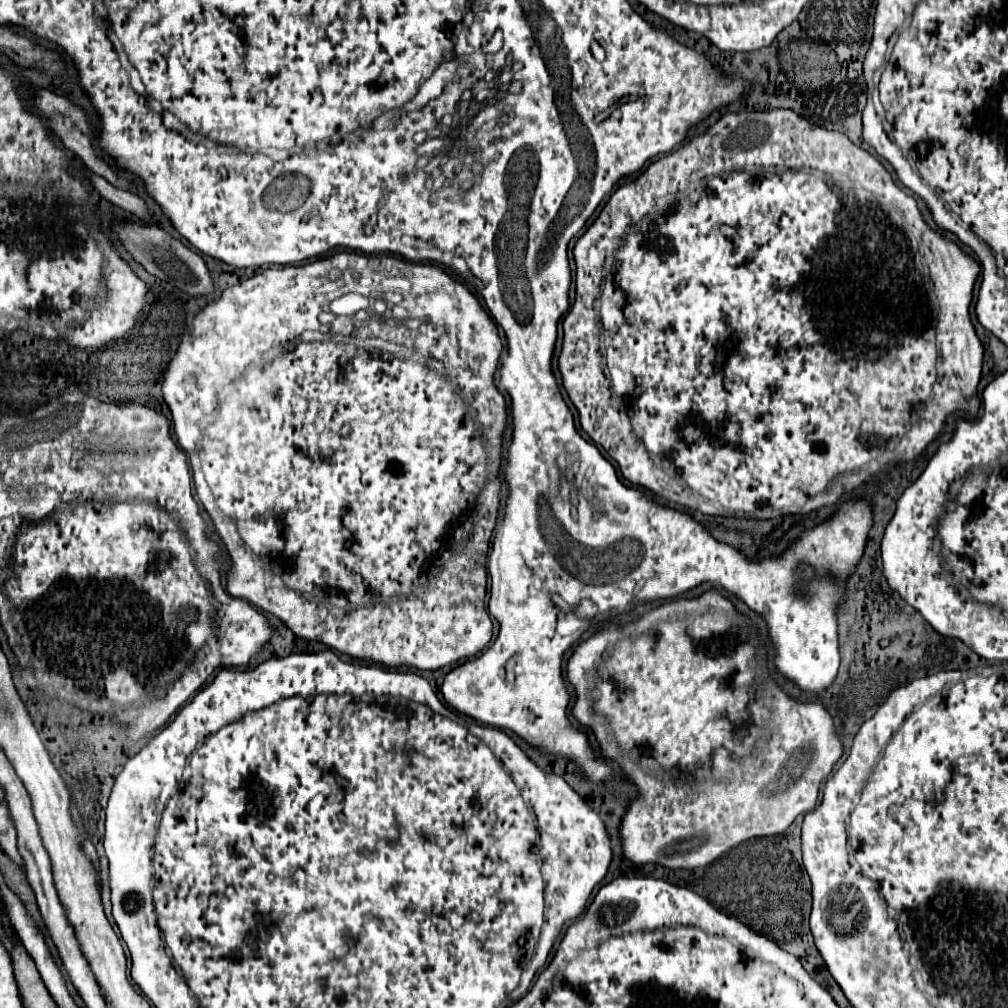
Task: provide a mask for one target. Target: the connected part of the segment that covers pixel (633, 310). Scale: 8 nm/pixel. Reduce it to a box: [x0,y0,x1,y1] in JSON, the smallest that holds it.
[558,109,983,519]

